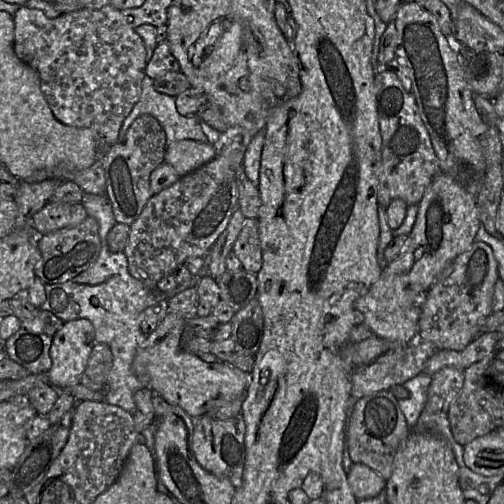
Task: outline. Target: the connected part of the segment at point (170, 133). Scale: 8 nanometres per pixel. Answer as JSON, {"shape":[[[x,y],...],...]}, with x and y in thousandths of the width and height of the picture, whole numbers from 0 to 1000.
{"shape":[[[288,151],[280,165],[276,198],[244,240],[236,280],[246,274],[264,240],[284,226],[304,230],[323,252],[331,292],[349,280],[369,276],[413,282],[391,230],[359,228],[351,220],[347,192],[312,183],[306,175],[306,157],[294,151]]]}

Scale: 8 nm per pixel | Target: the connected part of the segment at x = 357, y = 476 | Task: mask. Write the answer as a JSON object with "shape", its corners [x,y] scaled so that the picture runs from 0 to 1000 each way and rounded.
{"shape":[[[698,919],[688,937],[688,954],[706,990],[748,984],[764,968],[766,956],[748,937],[716,919]]]}

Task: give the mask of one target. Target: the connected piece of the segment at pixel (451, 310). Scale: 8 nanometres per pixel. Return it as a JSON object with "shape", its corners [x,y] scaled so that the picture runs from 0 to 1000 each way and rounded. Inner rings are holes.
{"shape":[[[942,476],[929,496],[903,514],[897,540],[865,558],[841,587],[827,673],[859,681],[869,694],[919,694],[960,657],[962,631],[976,619],[978,577],[988,554],[988,522],[974,490]]]}

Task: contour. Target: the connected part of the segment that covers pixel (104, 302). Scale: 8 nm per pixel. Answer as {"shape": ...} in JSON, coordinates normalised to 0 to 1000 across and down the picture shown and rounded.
{"shape":[[[167,383],[163,407],[175,429],[188,433],[196,444],[200,484],[196,508],[179,532],[141,556],[127,562],[89,563],[91,595],[77,613],[103,619],[127,639],[167,631],[185,643],[188,677],[212,683],[224,704],[224,720],[210,762],[198,774],[206,778],[206,796],[244,810],[264,825],[268,819],[266,778],[284,770],[284,762],[262,734],[262,718],[276,685],[294,669],[278,651],[288,625],[286,617],[319,593],[335,593],[365,573],[391,565],[401,548],[385,546],[377,560],[355,563],[341,579],[321,579],[312,569],[290,569],[256,542],[248,502],[224,502],[214,492],[214,462],[232,440],[212,387]]]}

